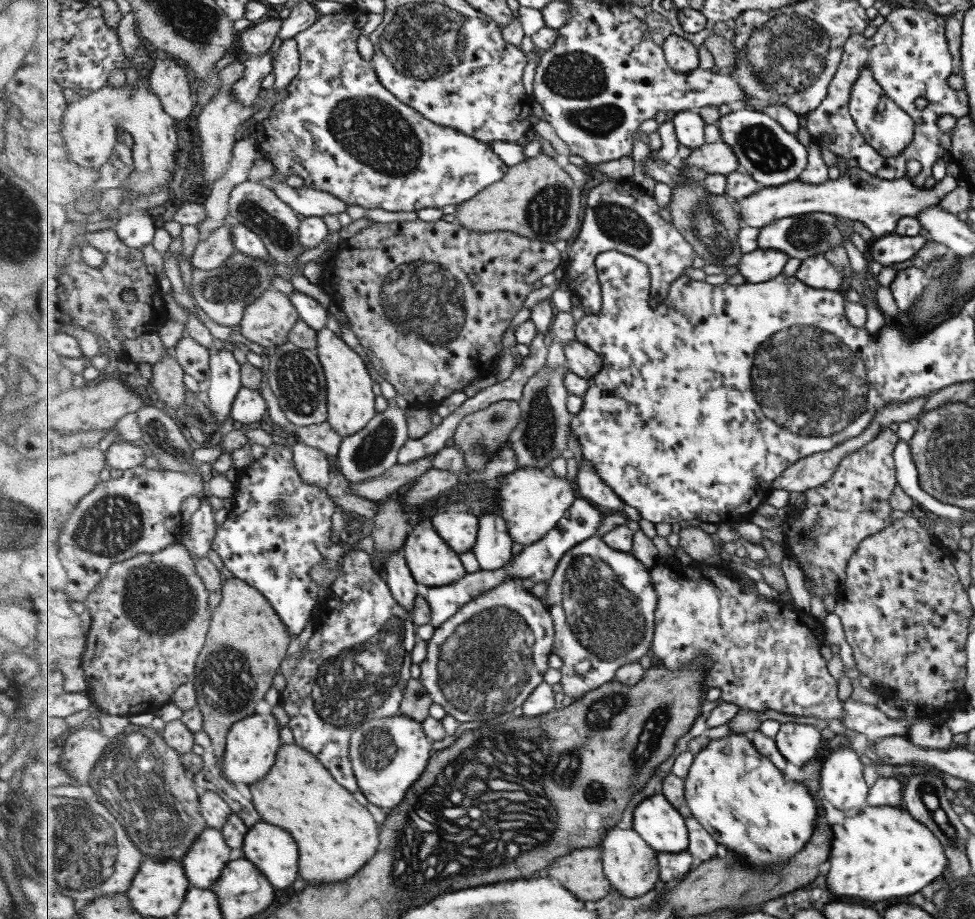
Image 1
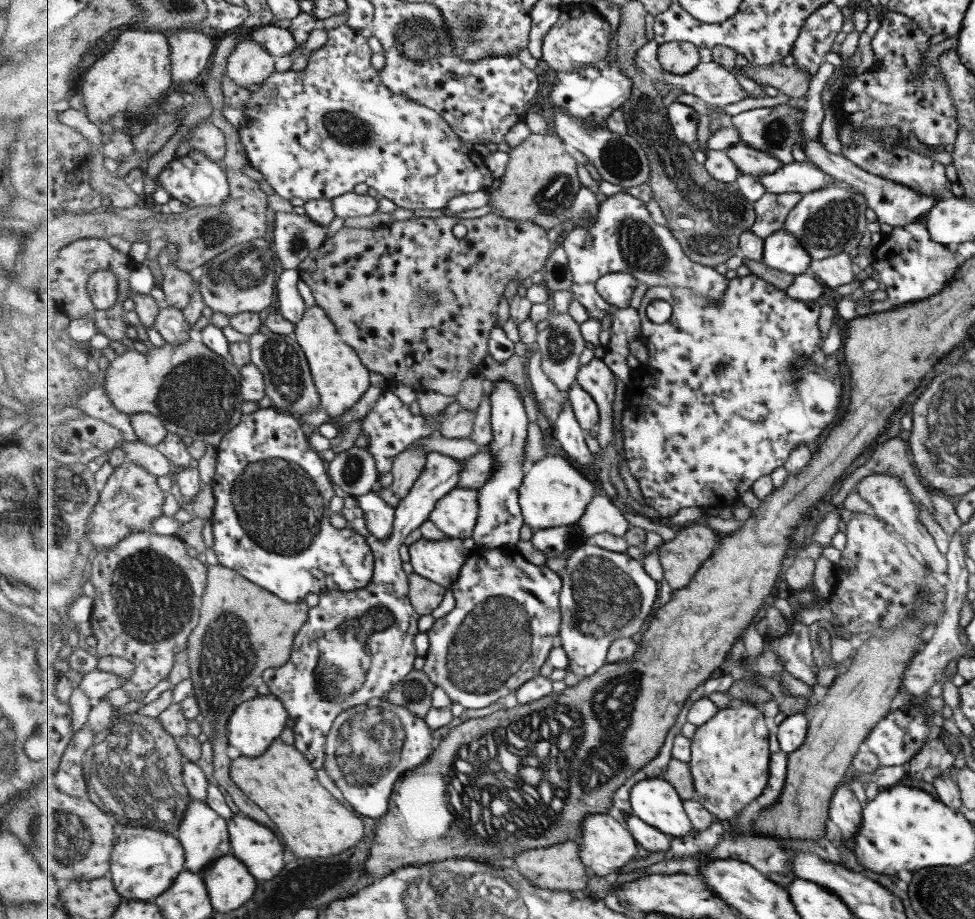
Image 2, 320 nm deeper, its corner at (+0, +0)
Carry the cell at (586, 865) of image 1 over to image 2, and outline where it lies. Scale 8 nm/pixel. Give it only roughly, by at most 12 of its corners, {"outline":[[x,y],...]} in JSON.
{"outline":[[577,841],[520,852],[517,864],[533,884],[587,891],[591,871]]}

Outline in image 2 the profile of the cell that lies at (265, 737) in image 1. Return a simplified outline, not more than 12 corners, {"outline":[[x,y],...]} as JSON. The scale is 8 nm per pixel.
{"outline":[[280,697],[243,701],[228,724],[240,754],[261,756],[286,729]]}

